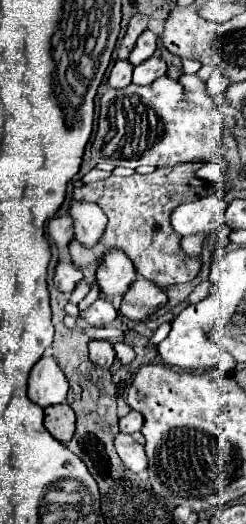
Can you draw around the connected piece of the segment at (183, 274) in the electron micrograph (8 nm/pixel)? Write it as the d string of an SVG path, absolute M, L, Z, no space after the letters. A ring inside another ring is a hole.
M193 162L193 164L179 164L173 168L157 168L153 174L145 174L145 176L141 174L133 174L127 178L109 176L103 182L91 182L91 184L85 184L83 188L75 188L73 198L94 202L97 206L101 206L103 212L107 214L108 223L101 242L93 246L93 250L81 246L77 240L71 242L69 246L71 262L77 268L85 268L101 260L109 250L117 248L131 258L131 262L135 264L137 272L143 278L151 280L159 288L185 284L193 280L199 274L201 260L191 258L181 250L179 246L181 236L171 228L169 216L179 204L213 194L209 190L211 184L195 176L195 170L199 170L199 166L201 164Z

